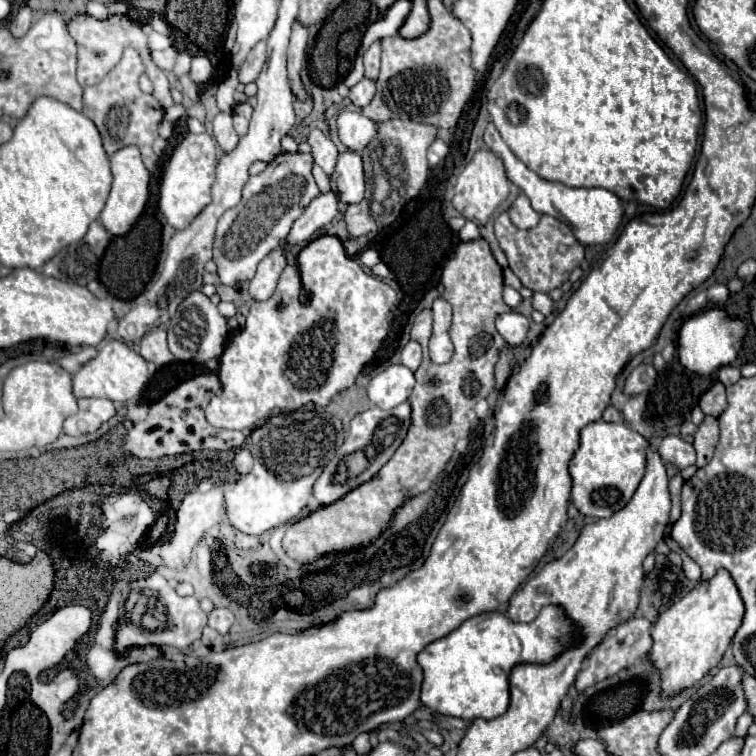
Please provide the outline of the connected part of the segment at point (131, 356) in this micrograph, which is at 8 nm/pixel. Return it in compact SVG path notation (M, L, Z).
M109 340L101 346L99 354L73 376L73 394L75 398L107 398L111 402L127 402L139 396L145 390L147 382L147 362L125 342Z

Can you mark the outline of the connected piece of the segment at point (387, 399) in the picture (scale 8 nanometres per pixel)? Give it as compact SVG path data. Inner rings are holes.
M393 364L379 372L367 388L369 400L381 410L391 410L403 404L415 386L415 376L403 364Z

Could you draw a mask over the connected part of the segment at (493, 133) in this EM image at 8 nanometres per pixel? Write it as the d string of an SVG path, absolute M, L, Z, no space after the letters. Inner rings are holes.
M493 122L487 124L487 128L483 132L483 142L485 142L487 150L491 150L493 154L497 154L503 160L507 180L513 182L531 200L533 210L539 212L539 214L547 214L547 216L553 216L553 218L559 218L561 222L565 222L573 230L573 234L575 234L575 238L581 246L607 244L613 238L613 234L617 232L617 226L623 218L623 204L621 204L623 200L617 198L613 192L603 190L603 188L569 188L561 182L549 182L549 180L539 178L519 158L515 158L511 148L503 142L499 132L495 130Z

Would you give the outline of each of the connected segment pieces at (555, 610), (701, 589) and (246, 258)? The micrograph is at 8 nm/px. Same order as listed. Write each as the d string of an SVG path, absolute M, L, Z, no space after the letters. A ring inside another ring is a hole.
M543 606L535 620L513 622L503 612L485 612L463 622L449 636L431 642L419 654L423 668L421 702L443 716L463 720L497 718L509 708L509 674L517 664L549 664L581 642L577 624L561 606Z
M717 570L711 580L701 580L687 596L667 608L651 628L653 650L651 662L663 678L663 696L673 696L683 688L699 682L711 668L719 664L729 648L737 628L743 622L745 604L727 570Z
M279 154L267 164L265 172L247 180L243 188L243 200L235 208L227 210L217 222L213 260L217 264L221 284L233 286L235 282L251 280L255 276L257 264L285 240L293 222L319 194L319 188L311 174L311 166L311 154Z

